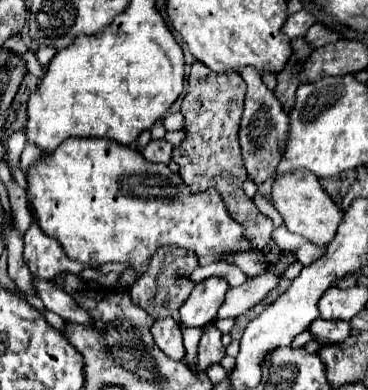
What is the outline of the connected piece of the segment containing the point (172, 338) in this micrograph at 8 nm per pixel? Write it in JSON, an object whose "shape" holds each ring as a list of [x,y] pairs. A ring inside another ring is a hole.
{"shape":[[[173,318],[157,320],[151,328],[151,334],[155,338],[155,344],[173,360],[183,360],[185,346],[181,338],[181,330]]]}

